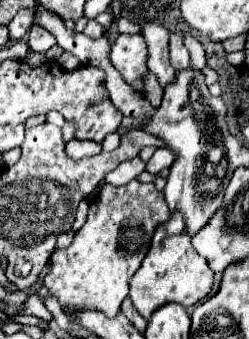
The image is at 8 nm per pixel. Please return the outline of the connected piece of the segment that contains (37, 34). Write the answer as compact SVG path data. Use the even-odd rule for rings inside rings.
M33 25L31 31L29 31L29 41L27 41L27 45L29 45L29 51L47 53L47 51L55 45L55 37L53 37L49 31L45 31L43 27Z

